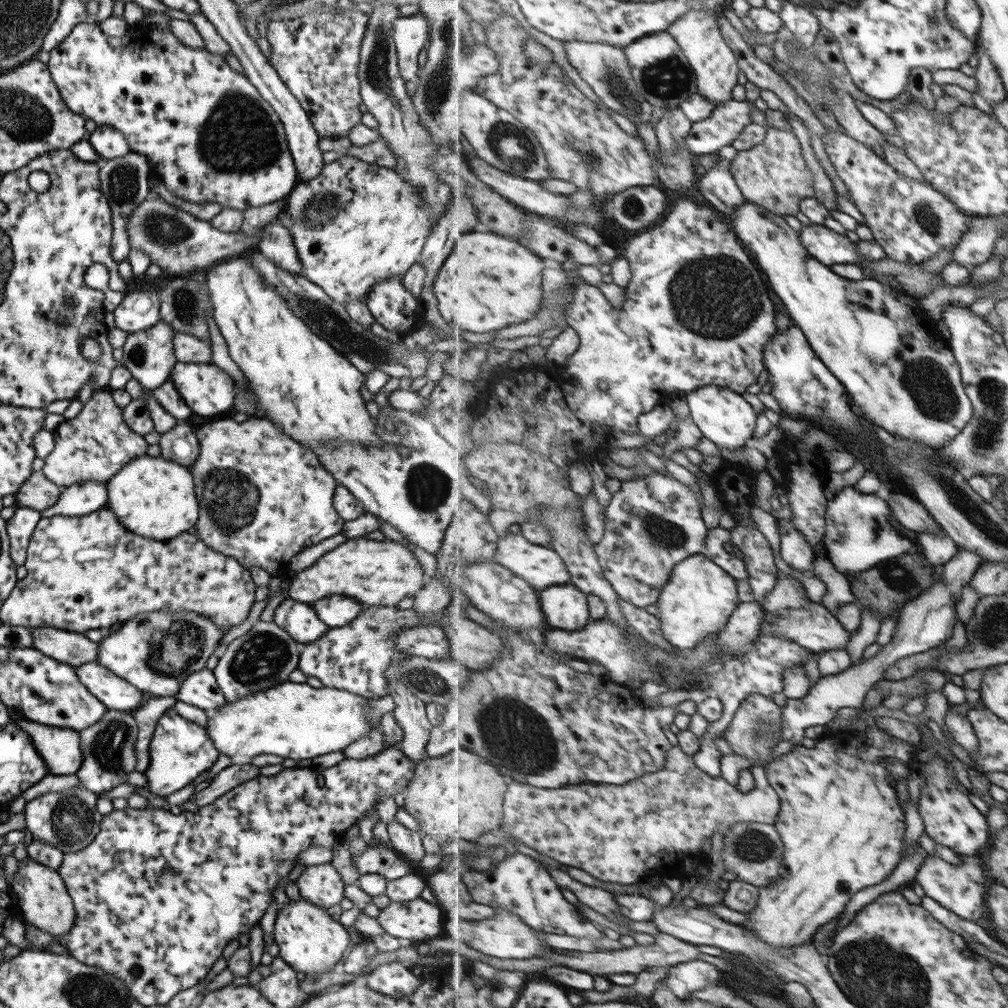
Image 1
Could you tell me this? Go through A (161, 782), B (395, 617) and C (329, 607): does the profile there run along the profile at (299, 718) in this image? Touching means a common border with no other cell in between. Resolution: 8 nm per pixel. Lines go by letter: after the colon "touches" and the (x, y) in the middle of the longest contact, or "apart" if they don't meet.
A: touches (210, 739)
B: touches (347, 691)
C: apart

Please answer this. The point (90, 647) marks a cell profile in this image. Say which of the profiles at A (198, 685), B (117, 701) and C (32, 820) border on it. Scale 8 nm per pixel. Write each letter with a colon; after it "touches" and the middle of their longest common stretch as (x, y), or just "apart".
A: apart
B: touches (84, 663)
C: apart

